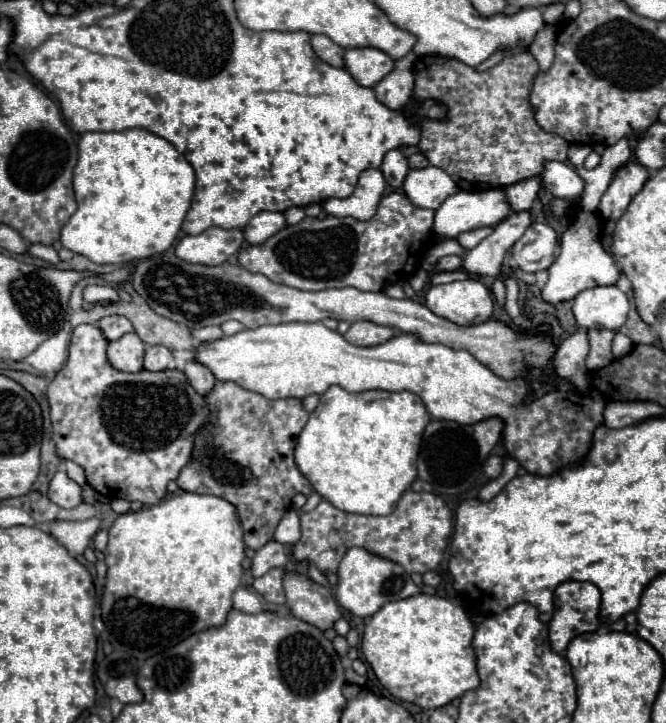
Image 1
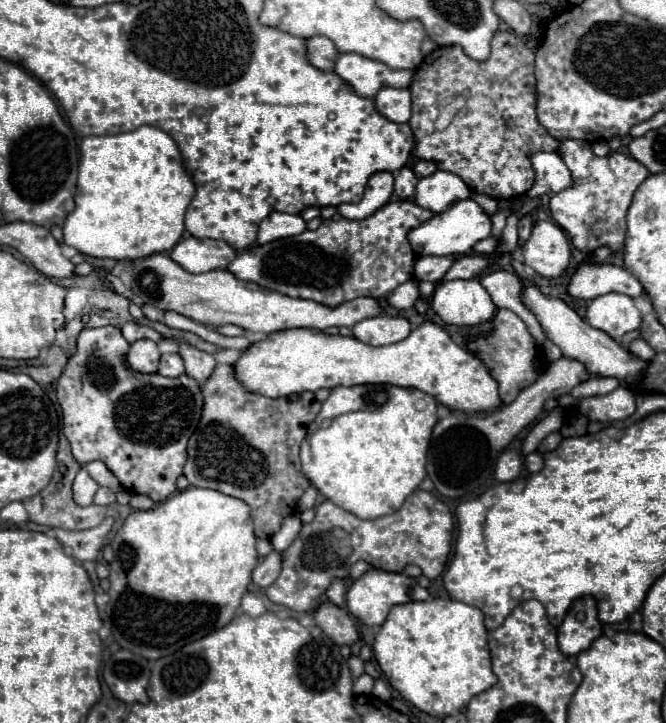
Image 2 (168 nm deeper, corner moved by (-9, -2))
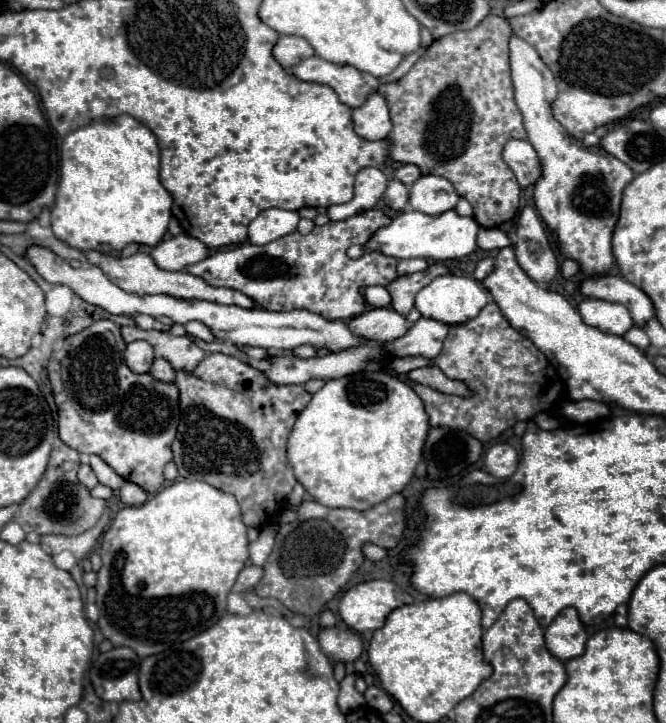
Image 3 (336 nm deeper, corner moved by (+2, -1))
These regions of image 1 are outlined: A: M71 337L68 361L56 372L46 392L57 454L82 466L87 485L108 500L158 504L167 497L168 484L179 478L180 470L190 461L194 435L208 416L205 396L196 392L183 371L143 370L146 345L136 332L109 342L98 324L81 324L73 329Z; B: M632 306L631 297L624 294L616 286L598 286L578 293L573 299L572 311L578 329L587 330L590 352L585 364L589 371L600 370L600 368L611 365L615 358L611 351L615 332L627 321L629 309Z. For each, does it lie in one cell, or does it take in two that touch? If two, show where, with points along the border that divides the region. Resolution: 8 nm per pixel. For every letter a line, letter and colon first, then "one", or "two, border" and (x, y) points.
A: two, border (109, 342), (106, 356), (115, 368), (129, 372), (143, 370)
B: two, border (587, 330), (590, 328), (606, 328), (614, 332)

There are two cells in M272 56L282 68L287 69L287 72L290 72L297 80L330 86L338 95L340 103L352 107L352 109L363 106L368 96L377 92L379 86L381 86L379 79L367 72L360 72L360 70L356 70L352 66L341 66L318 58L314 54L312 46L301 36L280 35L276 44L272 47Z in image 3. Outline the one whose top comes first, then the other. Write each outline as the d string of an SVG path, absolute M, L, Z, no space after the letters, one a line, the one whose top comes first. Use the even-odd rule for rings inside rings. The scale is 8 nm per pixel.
M280 35L272 47L272 56L284 69L291 68L314 55L312 46L301 36Z
M314 55L287 69L302 82L314 82L330 86L340 103L352 109L363 106L370 94L378 91L381 83L375 76L360 72L348 65L333 64Z

